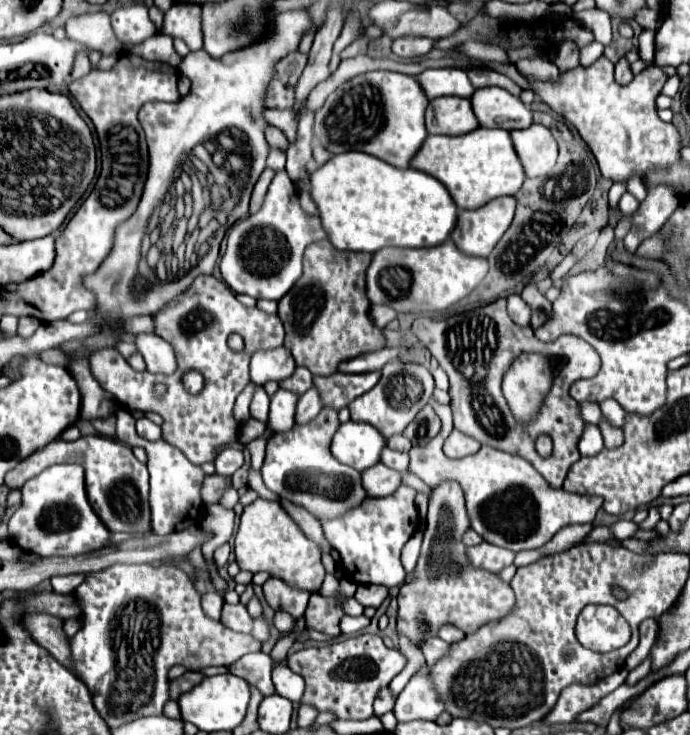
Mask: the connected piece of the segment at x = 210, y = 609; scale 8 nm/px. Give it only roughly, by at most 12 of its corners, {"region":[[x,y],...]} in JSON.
{"region":[[210,591],[202,597],[204,613],[220,619],[224,597],[220,591]]}

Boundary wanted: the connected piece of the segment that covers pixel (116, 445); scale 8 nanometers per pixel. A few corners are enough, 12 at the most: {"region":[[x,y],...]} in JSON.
{"region":[[56,439],[6,473],[20,489],[54,463],[86,471],[110,531],[150,531],[148,469],[132,447]]}

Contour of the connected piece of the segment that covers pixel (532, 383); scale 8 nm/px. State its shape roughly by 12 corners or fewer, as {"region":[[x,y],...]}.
{"region":[[526,353],[502,381],[520,423],[552,387],[546,357]]}

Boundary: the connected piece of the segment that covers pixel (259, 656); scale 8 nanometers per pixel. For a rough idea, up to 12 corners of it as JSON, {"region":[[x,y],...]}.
{"region":[[252,653],[228,667],[262,695],[272,695],[273,661]]}

